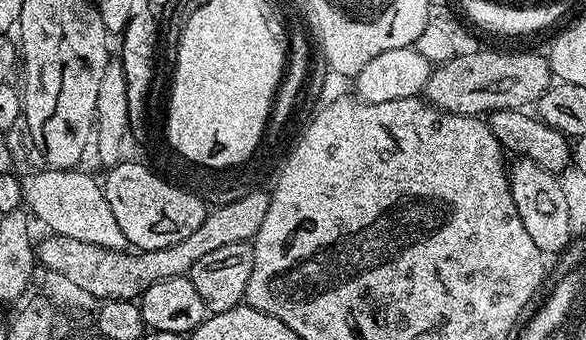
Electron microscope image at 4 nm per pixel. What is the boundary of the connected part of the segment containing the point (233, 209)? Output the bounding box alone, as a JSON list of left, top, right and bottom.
[36,192,270,300]

